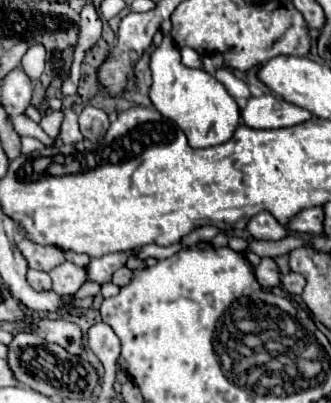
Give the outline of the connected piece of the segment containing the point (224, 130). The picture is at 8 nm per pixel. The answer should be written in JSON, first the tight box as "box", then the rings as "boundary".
{"box":[150,38,240,148],"boundary":[[[164,38],[162,44],[150,56],[150,100],[158,108],[158,112],[172,122],[176,122],[188,138],[192,148],[208,148],[216,144],[224,144],[224,140],[232,138],[240,122],[240,108],[234,98],[226,92],[226,88],[202,68],[188,68],[180,60],[180,50],[172,38]]]}

